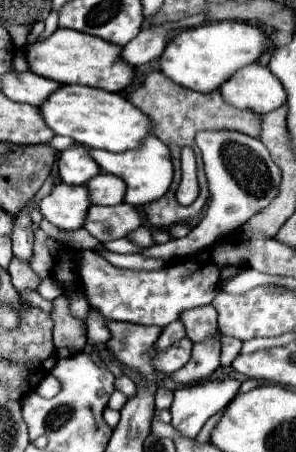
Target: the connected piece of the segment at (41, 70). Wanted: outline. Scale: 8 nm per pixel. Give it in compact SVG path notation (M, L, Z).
M57 28L49 38L35 40L25 46L25 58L31 72L51 78L59 84L81 84L107 92L121 92L133 80L133 68L119 58L119 52L121 48L111 42L65 28Z

